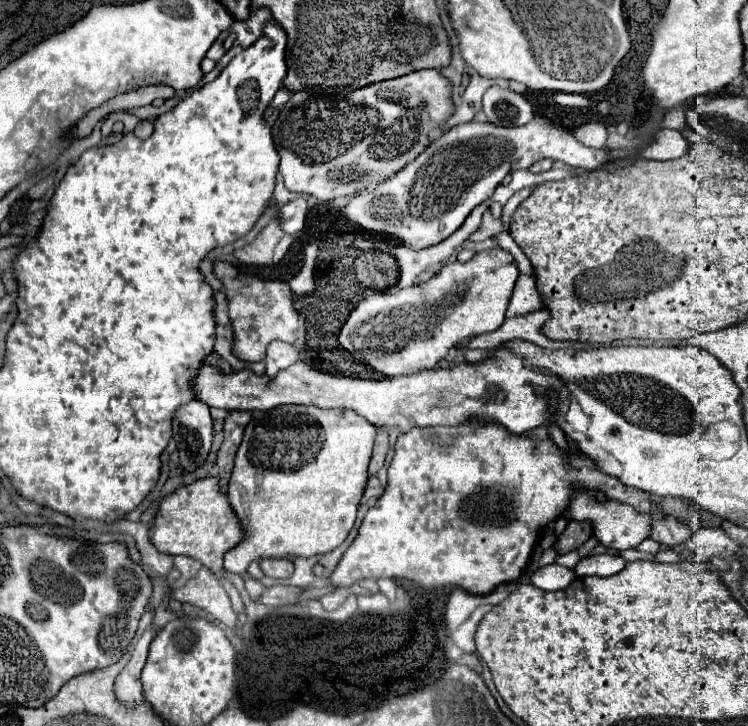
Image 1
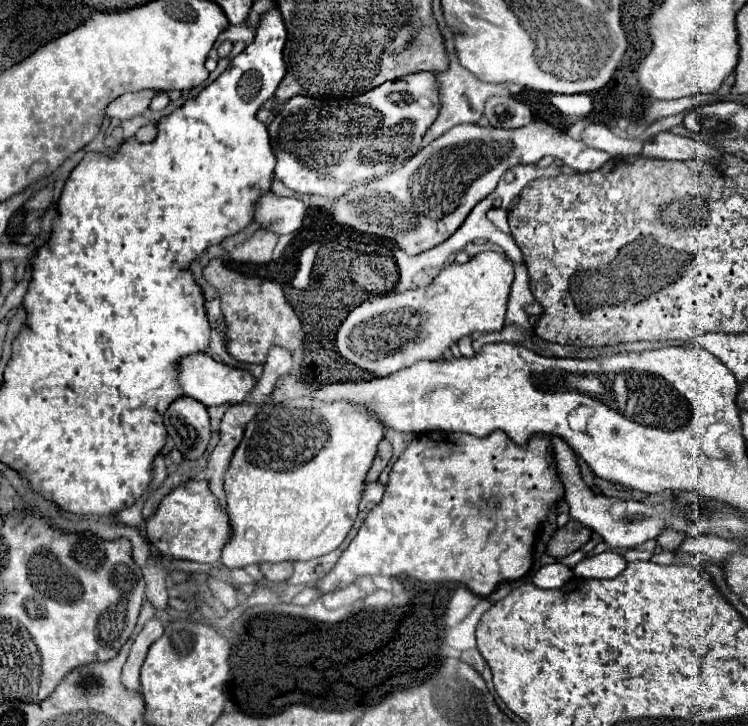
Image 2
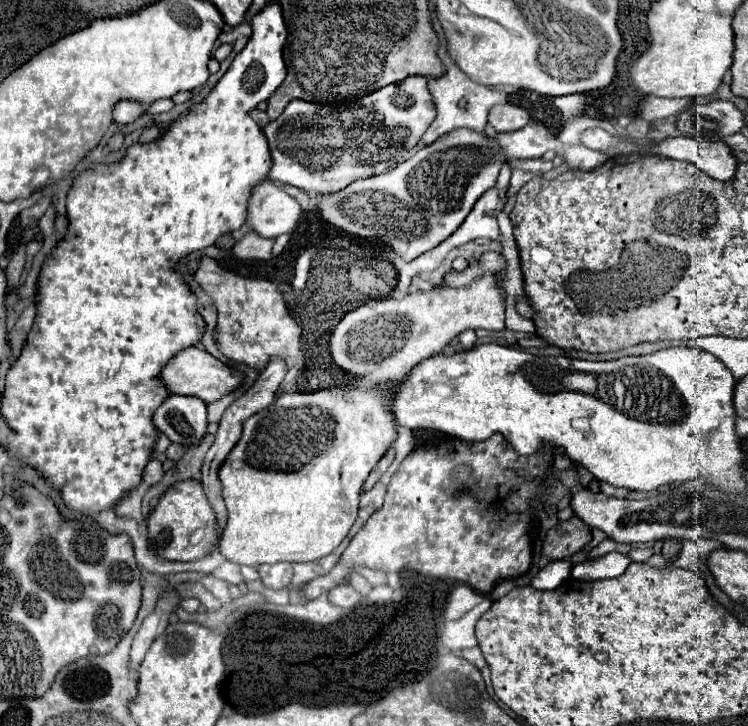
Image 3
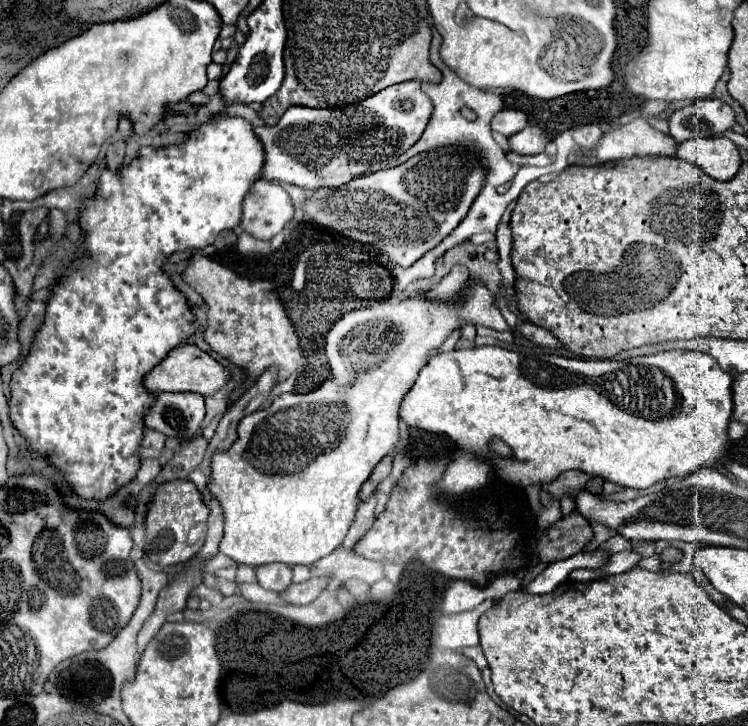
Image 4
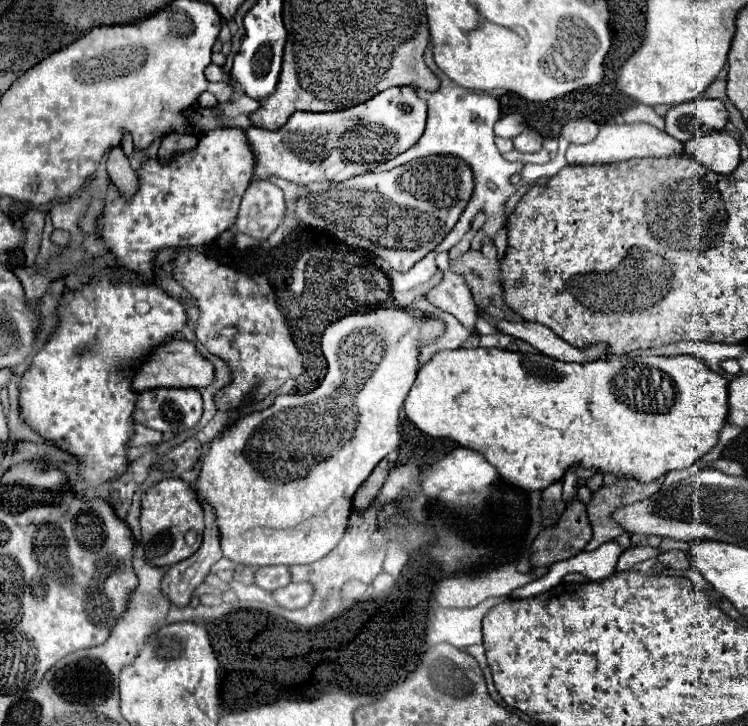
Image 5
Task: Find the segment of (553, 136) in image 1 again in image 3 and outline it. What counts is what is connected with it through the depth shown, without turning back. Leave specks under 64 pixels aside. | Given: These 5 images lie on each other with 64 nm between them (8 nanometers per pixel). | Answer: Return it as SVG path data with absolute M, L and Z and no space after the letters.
M528 122L520 130L498 134L498 138L460 130L418 150L392 170L366 180L356 180L334 194L322 194L316 210L324 222L360 238L380 240L402 260L410 262L458 230L476 200L496 184L500 164L510 158L540 158L548 150L564 150L568 168L576 170L594 170L608 158L604 152L584 148L582 144L562 146L540 122Z

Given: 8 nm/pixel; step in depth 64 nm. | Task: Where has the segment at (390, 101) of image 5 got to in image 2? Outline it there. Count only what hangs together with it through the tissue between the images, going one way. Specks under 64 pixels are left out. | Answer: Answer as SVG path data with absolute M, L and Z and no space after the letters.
M416 72L404 80L382 84L370 92L354 96L352 100L316 100L294 96L284 104L282 112L268 126L270 144L276 156L274 178L300 194L318 194L326 198L340 198L356 184L372 182L396 170L404 160L414 156L422 136L432 126L440 112L436 96L436 78L432 72Z

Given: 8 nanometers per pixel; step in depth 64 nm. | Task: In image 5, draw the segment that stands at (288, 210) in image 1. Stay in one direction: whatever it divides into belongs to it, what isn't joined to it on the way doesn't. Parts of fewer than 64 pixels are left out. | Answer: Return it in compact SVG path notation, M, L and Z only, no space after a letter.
M268 180L250 182L242 196L234 228L254 240L266 240L284 220L284 194Z

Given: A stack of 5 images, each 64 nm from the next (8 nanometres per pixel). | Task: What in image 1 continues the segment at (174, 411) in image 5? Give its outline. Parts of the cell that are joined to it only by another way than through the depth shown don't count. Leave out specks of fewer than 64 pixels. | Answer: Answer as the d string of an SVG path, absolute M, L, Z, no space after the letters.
M198 400L182 404L172 416L172 434L180 452L182 468L200 468L212 444L212 418L208 406Z

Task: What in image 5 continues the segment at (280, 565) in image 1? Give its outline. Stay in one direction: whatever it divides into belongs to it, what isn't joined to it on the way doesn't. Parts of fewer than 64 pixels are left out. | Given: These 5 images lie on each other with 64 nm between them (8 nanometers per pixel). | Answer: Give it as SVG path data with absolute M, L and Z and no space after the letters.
M264 566L264 568L256 570L254 582L264 590L274 592L274 590L290 584L290 570L286 566Z

